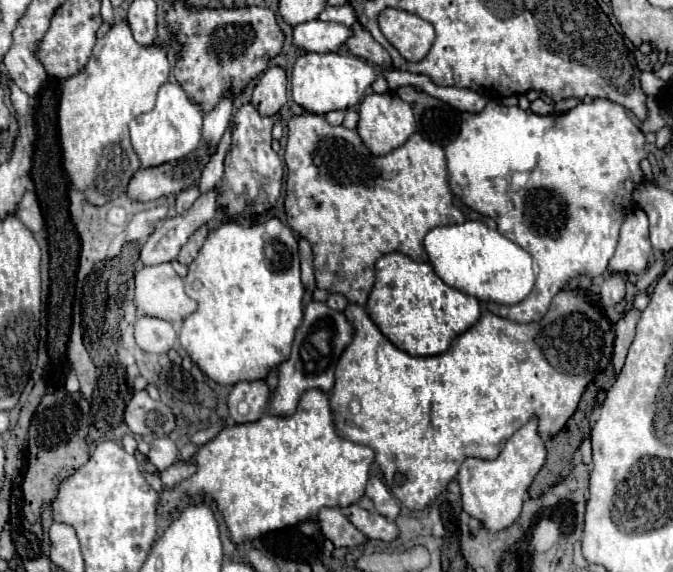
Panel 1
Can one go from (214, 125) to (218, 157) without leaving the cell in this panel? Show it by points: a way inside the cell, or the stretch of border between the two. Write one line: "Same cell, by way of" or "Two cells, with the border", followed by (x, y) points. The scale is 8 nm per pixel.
Two cells, with the border (211, 154), (214, 154), (214, 151), (216, 151), (216, 147), (226, 129), (231, 127)

